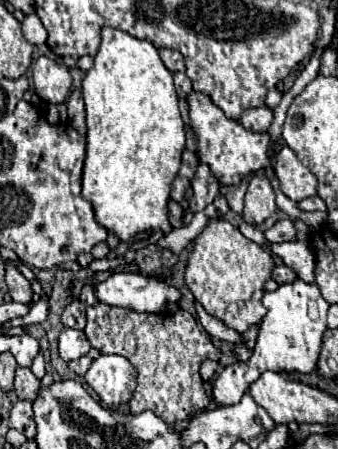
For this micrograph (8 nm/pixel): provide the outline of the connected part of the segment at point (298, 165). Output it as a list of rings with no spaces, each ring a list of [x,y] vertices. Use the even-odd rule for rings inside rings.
[[[287,145],[277,155],[275,175],[279,177],[281,191],[295,203],[317,195],[317,179],[315,175],[301,163],[301,159]]]

